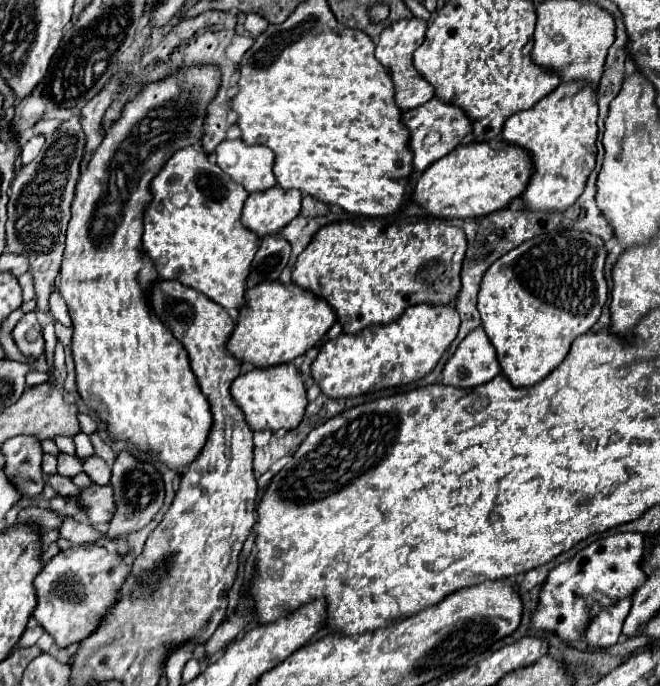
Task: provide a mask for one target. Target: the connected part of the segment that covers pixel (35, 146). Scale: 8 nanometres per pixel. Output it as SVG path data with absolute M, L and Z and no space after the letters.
M34 135L30 141L26 141L24 143L24 147L22 147L22 165L28 165L32 159L36 159L36 155L40 153L40 149L44 147L44 141L46 141L46 137L44 135Z

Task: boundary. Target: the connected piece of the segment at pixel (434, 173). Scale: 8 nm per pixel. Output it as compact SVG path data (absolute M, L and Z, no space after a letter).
M468 143L468 145L458 145L454 151L432 163L416 181L410 203L418 205L424 209L428 217L434 219L476 219L482 215L490 215L498 209L504 209L510 199L518 197L524 189L526 183L532 175L532 161L528 153L516 145L510 143Z

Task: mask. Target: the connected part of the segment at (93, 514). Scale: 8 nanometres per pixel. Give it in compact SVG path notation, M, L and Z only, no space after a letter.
M90 483L90 487L84 487L74 499L84 509L88 523L104 535L108 530L108 519L114 511L112 487Z

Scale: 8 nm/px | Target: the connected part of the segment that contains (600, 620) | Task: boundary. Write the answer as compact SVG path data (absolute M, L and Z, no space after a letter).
M622 599L602 611L588 627L586 641L590 647L606 649L618 643L622 633L622 623L626 619L626 611L630 611L630 599Z

